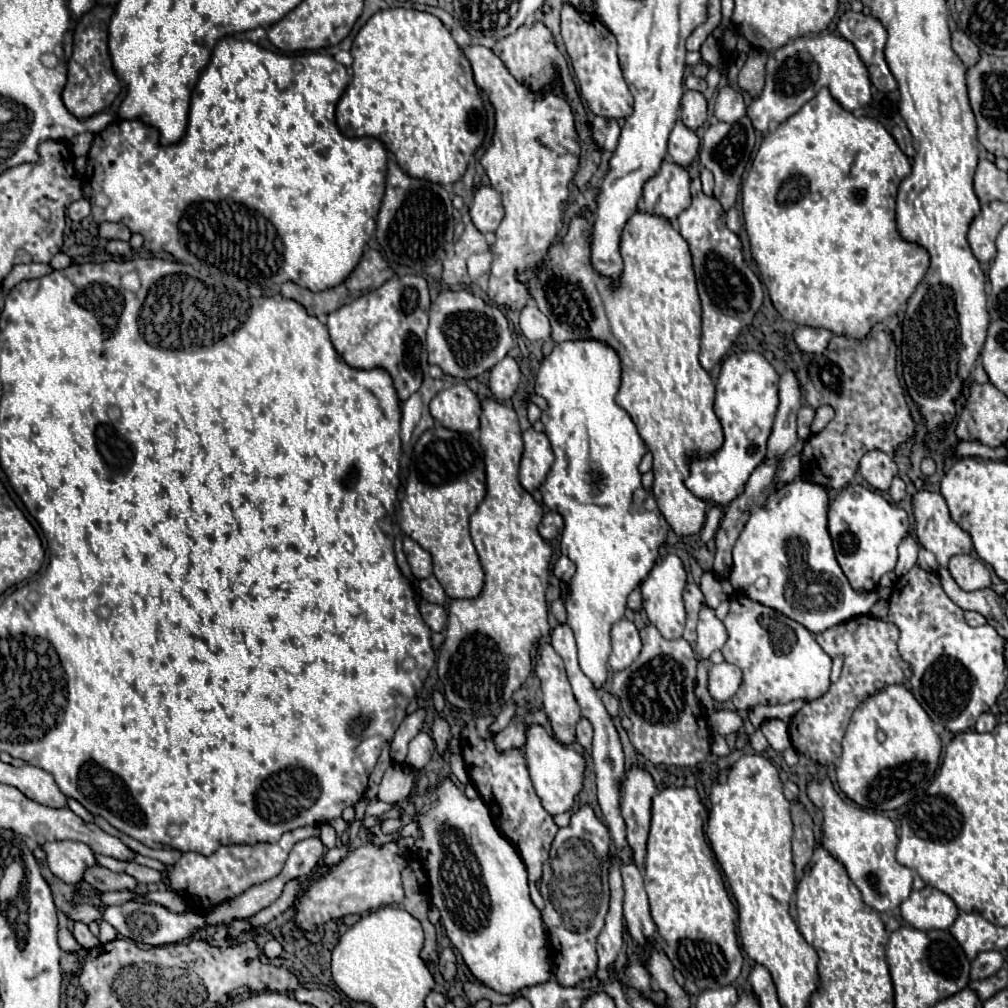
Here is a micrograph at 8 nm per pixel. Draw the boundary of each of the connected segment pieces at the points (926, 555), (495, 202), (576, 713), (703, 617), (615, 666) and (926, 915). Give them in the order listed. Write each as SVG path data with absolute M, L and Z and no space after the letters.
M923 547L918 552L917 565L927 572L937 572L939 568L935 556Z
M479 187L475 191L473 207L469 209L469 213L481 233L495 231L503 219L503 205L499 193L493 187Z
M543 641L537 647L537 663L535 663L535 673L541 681L541 691L543 691L543 705L545 705L545 713L551 721L553 733L561 743L571 743L575 741L575 725L581 719L581 709L573 697L571 685L567 681L567 675L563 671L563 659L559 659L559 655L555 653L555 649L551 647L551 643Z
M703 603L699 611L699 623L697 623L697 655L709 659L709 655L723 647L727 641L727 631L723 621L717 619L715 609L711 609L707 603Z
M627 619L615 623L615 627L611 629L611 643L613 643L613 651L609 657L611 669L613 671L627 669L641 651L641 639L635 623Z
M931 887L911 891L909 899L901 903L901 917L919 931L949 929L957 915L959 909L953 899Z

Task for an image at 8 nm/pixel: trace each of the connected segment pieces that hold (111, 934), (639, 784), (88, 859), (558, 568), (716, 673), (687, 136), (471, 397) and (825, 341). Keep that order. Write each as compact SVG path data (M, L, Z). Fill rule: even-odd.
M98 920L98 925L99 925L99 940L101 941L101 944L104 945L105 943L109 941L113 941L117 937L117 933L111 925L109 925L107 922L103 920Z
M633 765L627 771L627 779L623 783L623 799L621 811L627 823L627 841L635 851L635 863L643 865L645 859L645 843L651 823L651 797L657 793L653 777L649 771Z
M53 841L41 845L47 853L47 863L53 875L57 875L67 885L83 881L83 875L89 867L97 865L95 853L85 843L77 841Z
M561 555L561 557L557 559L555 567L553 567L553 575L555 575L557 579L561 579L561 581L567 583L567 581L573 577L573 573L575 573L575 565L573 565L573 561L571 561L569 557Z
M725 661L719 665L711 665L707 689L715 701L731 699L735 695L735 691L739 689L739 683L741 683L741 675L735 665L725 663Z
M677 121L669 135L669 157L675 159L675 163L683 163L683 167L687 167L697 157L697 151L699 151L699 137L695 135L693 129Z
M458 383L439 391L429 403L429 409L431 417L447 429L471 433L479 427L481 401L466 384Z
M799 327L795 331L795 343L801 351L807 353L823 353L831 341L833 333L829 329L815 329L815 327Z

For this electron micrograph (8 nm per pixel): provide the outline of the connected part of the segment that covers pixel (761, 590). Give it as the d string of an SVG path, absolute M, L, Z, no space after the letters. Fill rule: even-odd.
M799 477L793 483L787 483L787 487L775 491L775 495L767 495L765 503L751 513L732 551L733 567L731 567L729 583L733 585L733 589L743 591L749 599L755 599L791 617L793 621L807 627L811 633L819 633L825 631L827 627L845 623L855 615L865 615L879 599L877 591L869 591L869 593L853 591L847 577L843 575L835 559L831 537L827 531L827 507L829 507L827 491Z

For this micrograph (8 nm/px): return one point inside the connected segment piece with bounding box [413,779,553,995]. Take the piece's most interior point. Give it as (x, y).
(465, 857)

